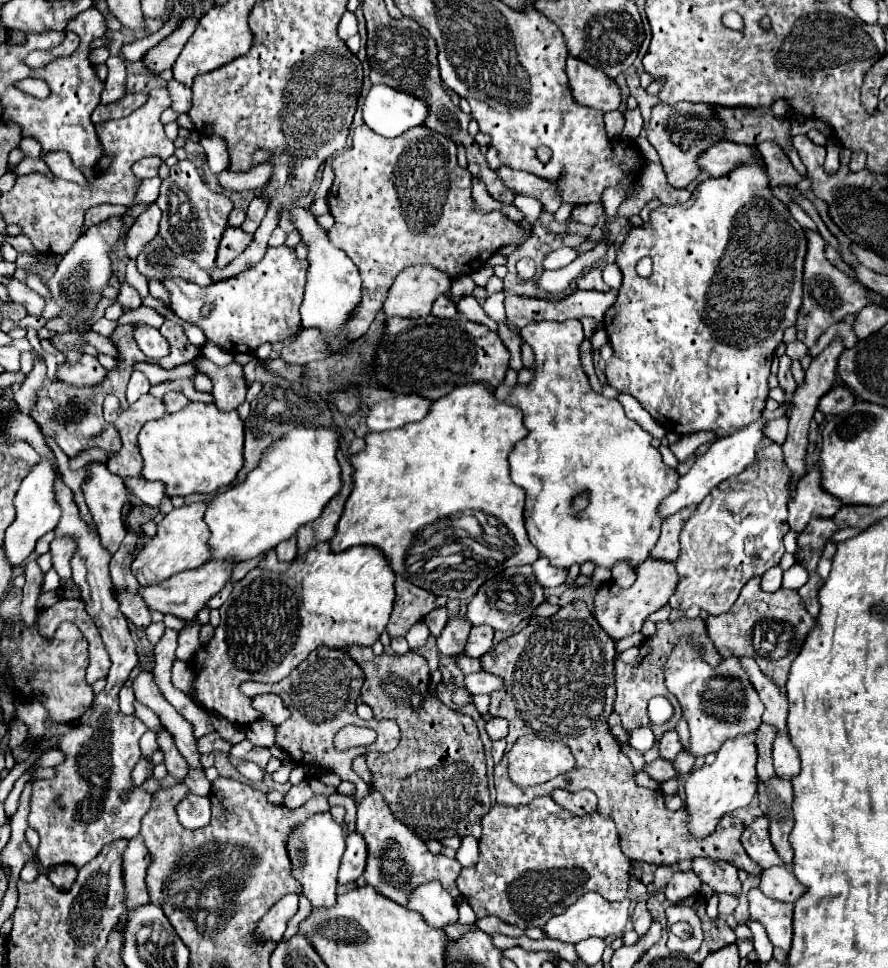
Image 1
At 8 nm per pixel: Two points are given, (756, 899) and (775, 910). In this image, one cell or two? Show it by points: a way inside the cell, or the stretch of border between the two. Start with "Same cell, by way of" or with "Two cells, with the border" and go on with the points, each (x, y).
Same cell, by way of (766, 905)

